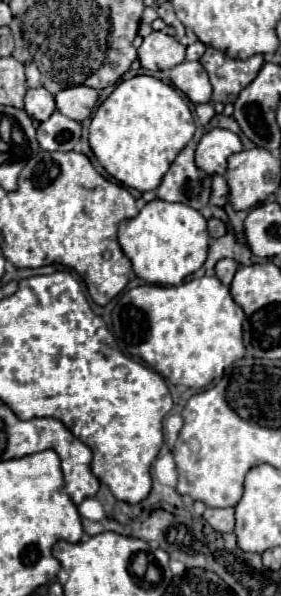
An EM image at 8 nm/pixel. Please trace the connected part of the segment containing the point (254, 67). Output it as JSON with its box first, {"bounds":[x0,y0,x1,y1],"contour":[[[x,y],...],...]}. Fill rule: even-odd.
{"bounds":[200,48,264,104],"contour":[[[206,48],[200,64],[204,64],[214,88],[212,102],[228,104],[236,102],[236,96],[252,82],[252,76],[260,70],[260,64],[264,64],[264,58],[254,54],[246,60],[234,60],[216,48]]]}

